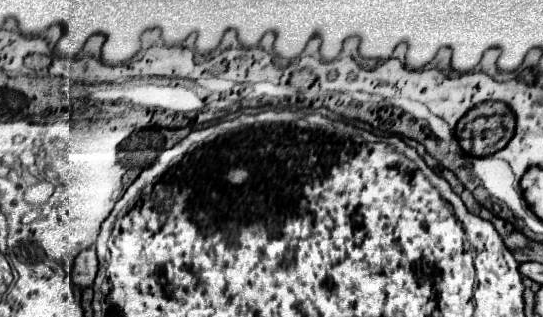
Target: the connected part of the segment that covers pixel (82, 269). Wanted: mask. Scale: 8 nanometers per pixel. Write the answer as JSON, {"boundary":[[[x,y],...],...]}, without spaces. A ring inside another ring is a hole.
{"boundary":[[[87,248],[83,250],[75,262],[73,262],[73,272],[71,272],[71,278],[73,282],[79,286],[79,288],[87,288],[93,284],[93,278],[99,270],[99,262],[97,262],[97,254],[95,254],[95,248]]]}

